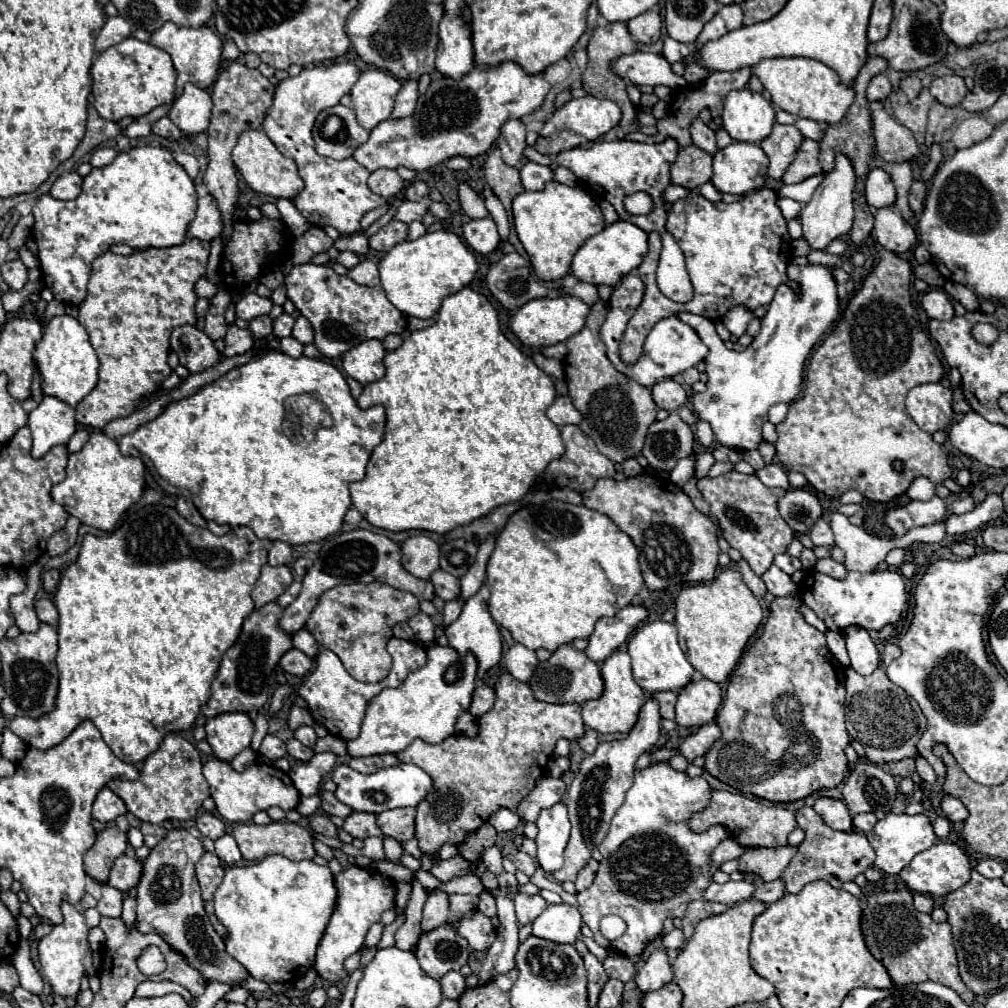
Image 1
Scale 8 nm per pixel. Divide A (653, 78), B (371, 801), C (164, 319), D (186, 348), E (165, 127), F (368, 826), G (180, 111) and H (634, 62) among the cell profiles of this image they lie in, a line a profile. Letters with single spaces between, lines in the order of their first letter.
A H
B
C
D
E
F
G

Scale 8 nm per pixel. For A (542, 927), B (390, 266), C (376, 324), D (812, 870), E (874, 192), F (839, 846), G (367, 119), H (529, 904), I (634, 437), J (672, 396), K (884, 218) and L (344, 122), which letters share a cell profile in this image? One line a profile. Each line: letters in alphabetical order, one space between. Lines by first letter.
A
B
C
D F
E
G
H
I
J
K
L

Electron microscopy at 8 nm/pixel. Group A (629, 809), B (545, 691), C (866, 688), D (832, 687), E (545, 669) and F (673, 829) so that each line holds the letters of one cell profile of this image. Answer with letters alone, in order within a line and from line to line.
A F
B E
C
D

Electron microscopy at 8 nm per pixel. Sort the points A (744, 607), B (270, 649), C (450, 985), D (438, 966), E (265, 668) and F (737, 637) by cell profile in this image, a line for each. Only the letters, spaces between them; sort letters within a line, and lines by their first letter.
A F
B E
C
D

